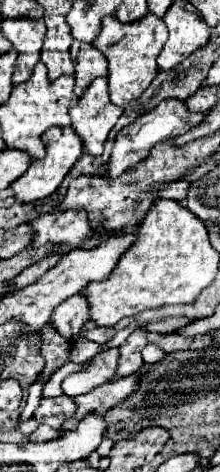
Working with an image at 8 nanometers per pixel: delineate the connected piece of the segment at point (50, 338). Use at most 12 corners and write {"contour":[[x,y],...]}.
{"contour":[[50,326],[42,330],[46,366],[38,380],[46,382],[56,368],[68,362],[72,342]]}

